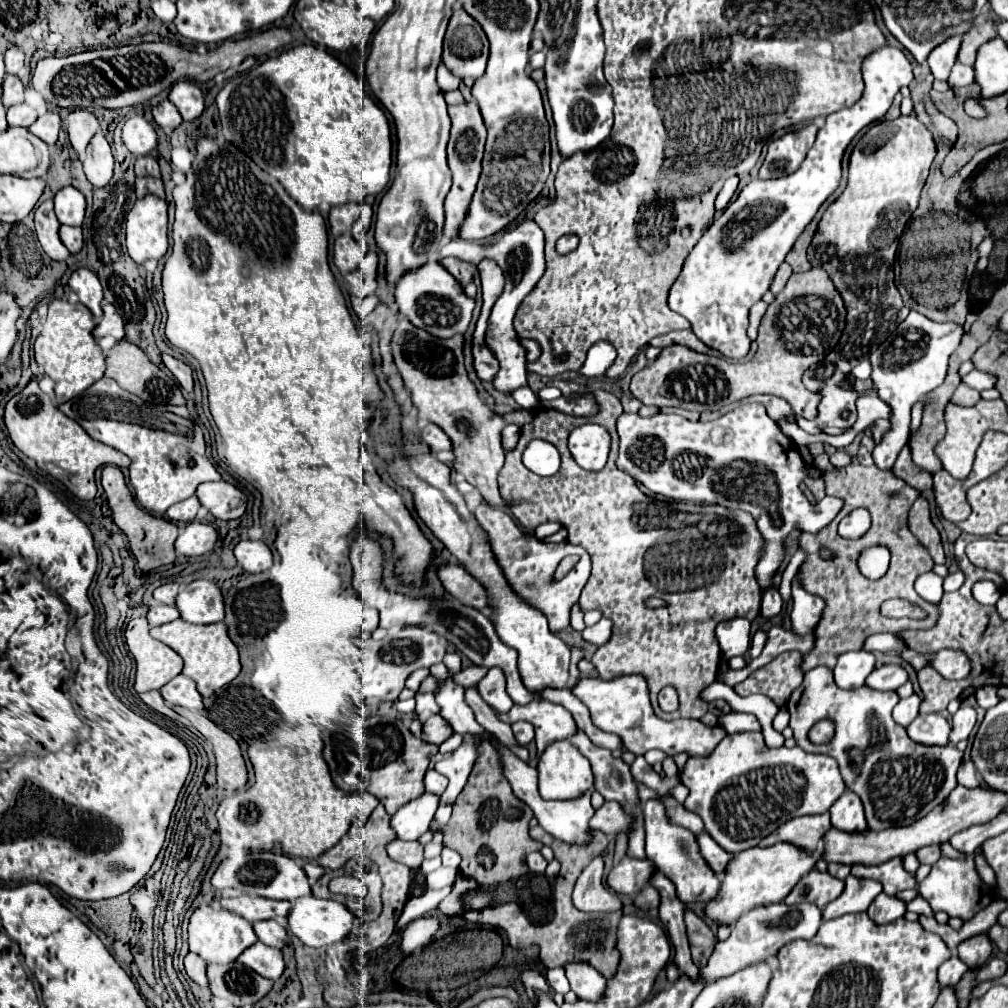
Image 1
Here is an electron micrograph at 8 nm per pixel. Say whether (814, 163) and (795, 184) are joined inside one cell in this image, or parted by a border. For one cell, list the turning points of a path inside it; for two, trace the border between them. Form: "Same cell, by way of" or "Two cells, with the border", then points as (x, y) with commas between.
Same cell, by way of (805, 172)

